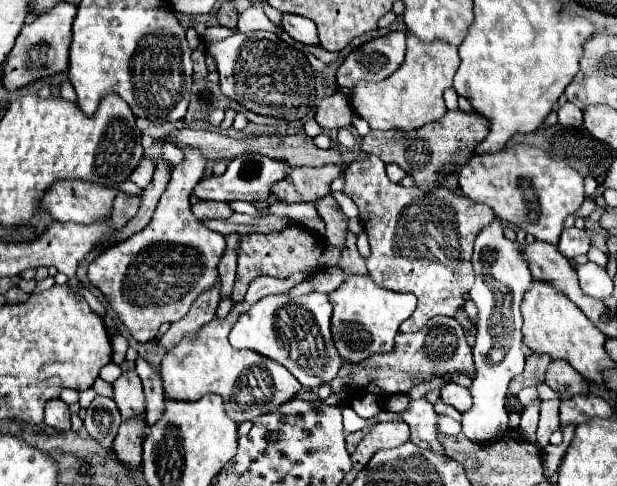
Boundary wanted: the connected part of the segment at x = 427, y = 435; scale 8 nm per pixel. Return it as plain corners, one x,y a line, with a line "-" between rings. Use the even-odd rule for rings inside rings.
425,398
411,400
409,410
399,414
411,428
411,442
419,444
421,448
429,448
441,456
445,454
445,448
439,442
439,428
437,428
437,412
433,404
429,404

